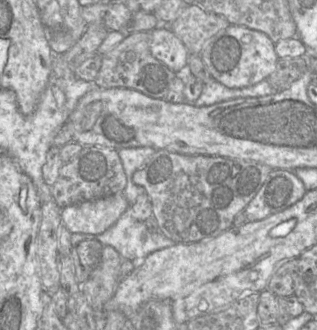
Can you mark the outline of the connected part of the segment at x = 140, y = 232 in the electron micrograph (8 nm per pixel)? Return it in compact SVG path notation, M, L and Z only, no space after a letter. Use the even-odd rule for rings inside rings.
M131 206L118 221L101 234L72 234L71 244L97 240L103 246L112 246L128 260L144 260L151 253L177 244L162 233L152 233L144 222L133 217Z

